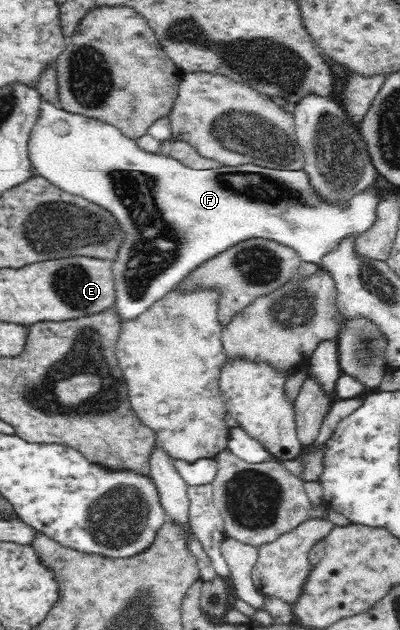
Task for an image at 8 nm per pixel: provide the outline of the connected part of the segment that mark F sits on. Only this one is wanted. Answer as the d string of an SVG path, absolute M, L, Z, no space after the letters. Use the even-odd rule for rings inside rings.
M46 101L41 103L40 109L38 121L28 140L28 157L32 167L56 189L105 208L116 217L126 234L112 264L117 298L113 308L123 322L134 320L146 312L197 266L239 243L252 238L275 241L293 249L302 261L319 264L320 259L328 252L334 252L344 238L357 239L377 219L375 210L380 192L377 188L358 192L344 208L339 208L315 193L304 170L277 170L255 164L194 170L166 155L142 150L134 139L127 138L121 130L105 121L71 114Z

